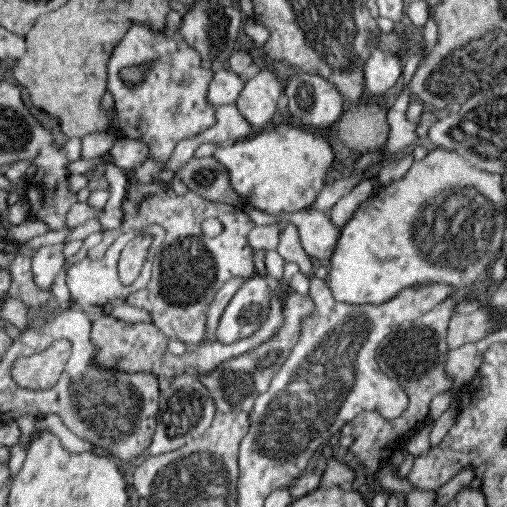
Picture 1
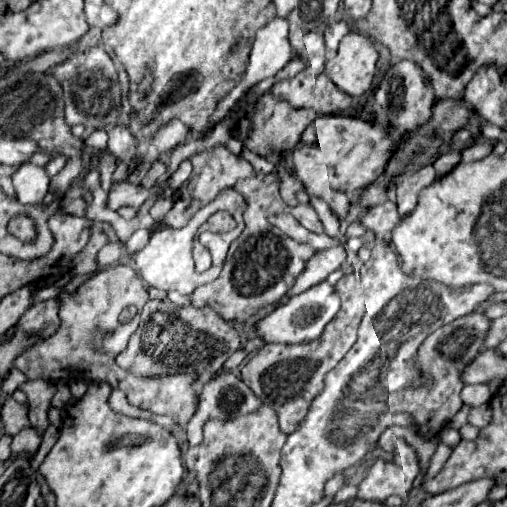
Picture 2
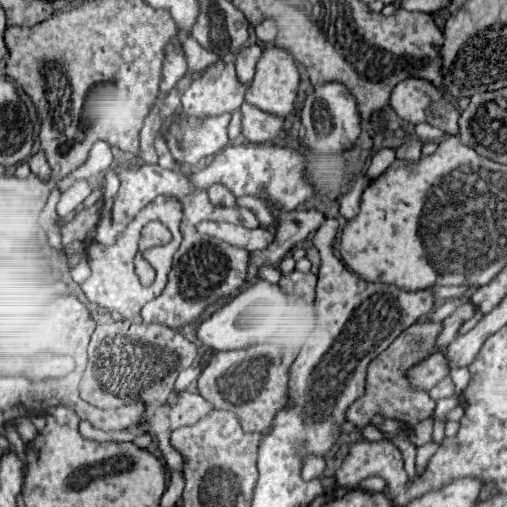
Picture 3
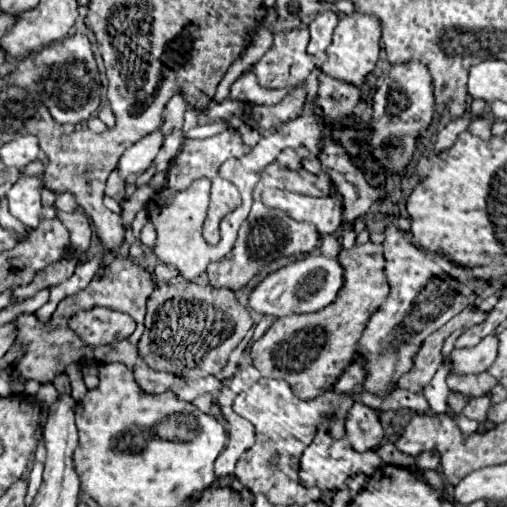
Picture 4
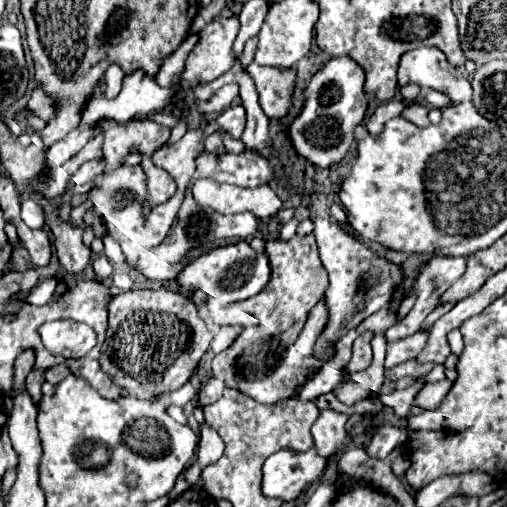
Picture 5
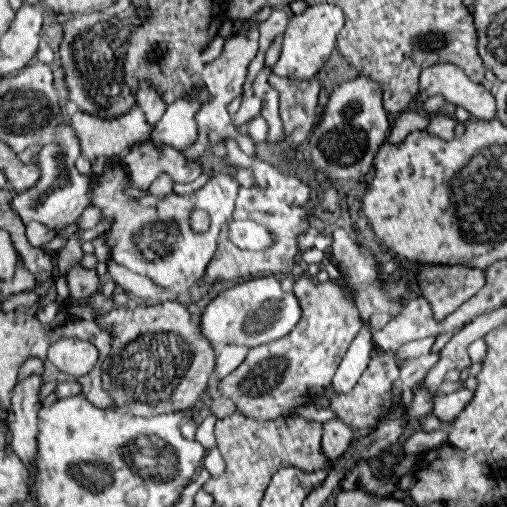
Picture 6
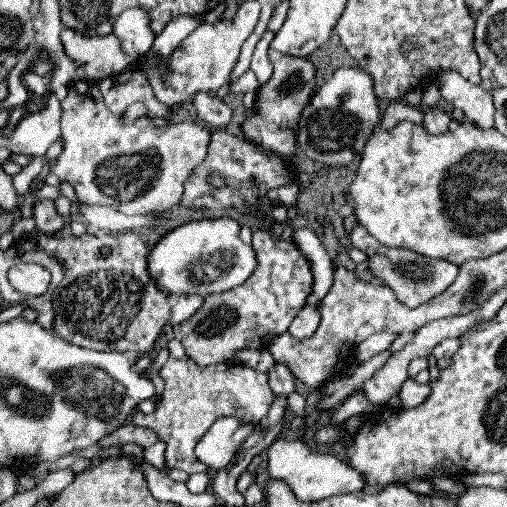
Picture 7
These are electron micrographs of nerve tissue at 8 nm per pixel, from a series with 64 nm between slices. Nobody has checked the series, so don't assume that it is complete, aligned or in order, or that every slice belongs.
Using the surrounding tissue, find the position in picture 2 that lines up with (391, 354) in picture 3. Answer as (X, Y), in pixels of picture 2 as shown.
(424, 347)

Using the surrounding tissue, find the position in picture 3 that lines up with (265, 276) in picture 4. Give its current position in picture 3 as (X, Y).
(201, 309)

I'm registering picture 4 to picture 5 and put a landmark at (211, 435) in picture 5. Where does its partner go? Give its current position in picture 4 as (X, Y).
(245, 425)

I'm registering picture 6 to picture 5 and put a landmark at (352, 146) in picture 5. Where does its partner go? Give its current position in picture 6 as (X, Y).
(372, 158)

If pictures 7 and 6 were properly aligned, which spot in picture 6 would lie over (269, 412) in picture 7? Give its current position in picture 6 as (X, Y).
(327, 459)

